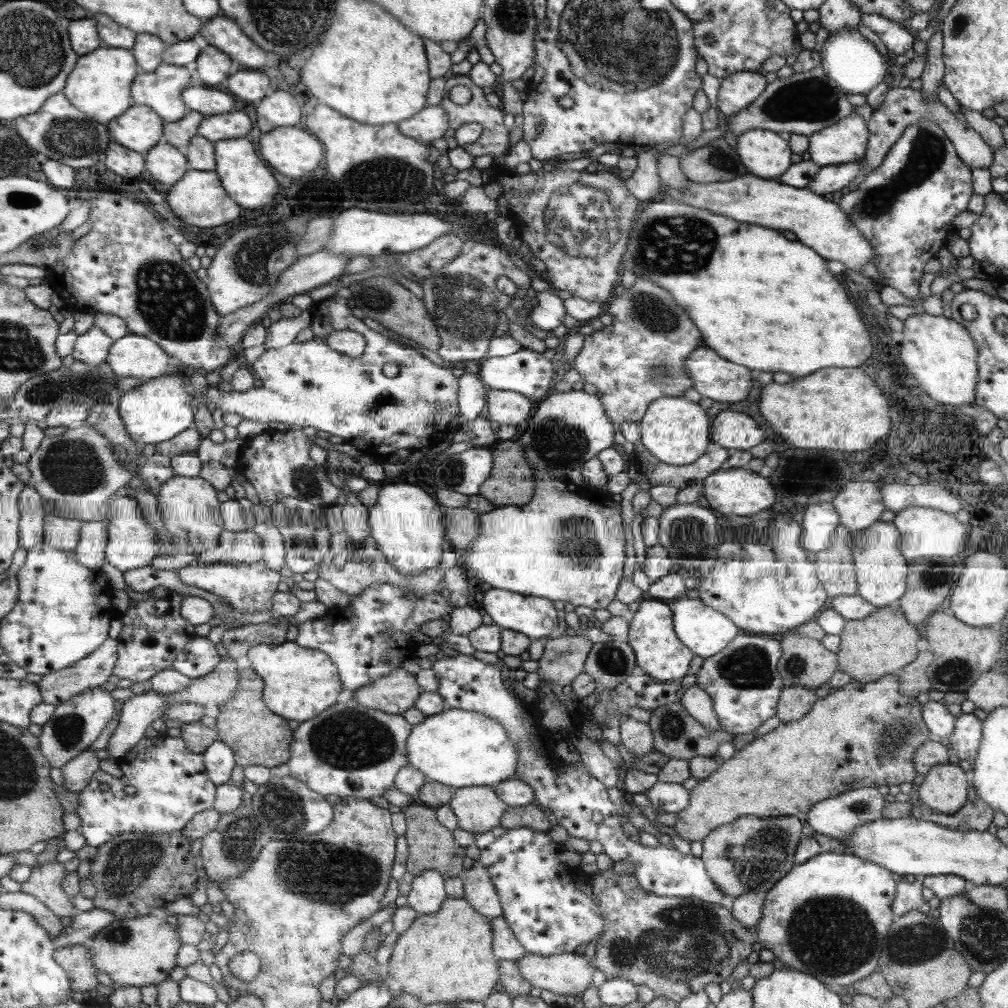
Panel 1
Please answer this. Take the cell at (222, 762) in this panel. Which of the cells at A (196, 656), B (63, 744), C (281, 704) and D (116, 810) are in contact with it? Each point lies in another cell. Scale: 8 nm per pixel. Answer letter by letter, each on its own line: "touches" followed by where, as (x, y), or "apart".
A: apart
B: apart
C: apart
D: touches (207, 770)

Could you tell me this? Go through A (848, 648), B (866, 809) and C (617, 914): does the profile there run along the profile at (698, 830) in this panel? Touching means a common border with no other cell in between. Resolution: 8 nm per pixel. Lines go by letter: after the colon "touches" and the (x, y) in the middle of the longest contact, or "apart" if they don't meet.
A: touches (872, 681)
B: touches (839, 794)
C: apart

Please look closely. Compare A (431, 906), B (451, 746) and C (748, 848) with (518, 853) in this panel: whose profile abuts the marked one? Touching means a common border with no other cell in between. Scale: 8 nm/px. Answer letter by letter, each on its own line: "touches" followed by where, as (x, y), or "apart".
A: apart
B: apart
C: apart

